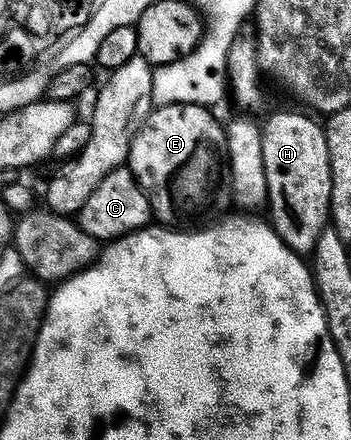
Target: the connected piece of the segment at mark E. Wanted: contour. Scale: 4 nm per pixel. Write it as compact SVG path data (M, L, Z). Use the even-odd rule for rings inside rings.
M184 103L180 105L161 106L150 113L136 131L135 138L132 140L131 155L129 160L129 168L133 176L138 179L139 185L143 188L147 195L147 204L151 207L154 220L163 227L210 227L220 220L219 217L227 208L231 209L232 202L232 186L231 186L231 163L228 160L227 151L227 129L225 125L214 117L212 110L206 105L197 105L194 103Z

